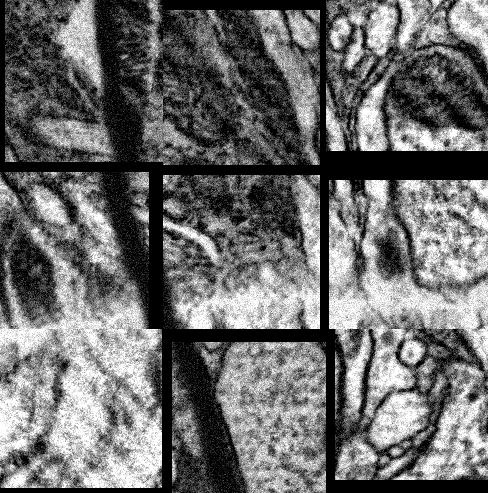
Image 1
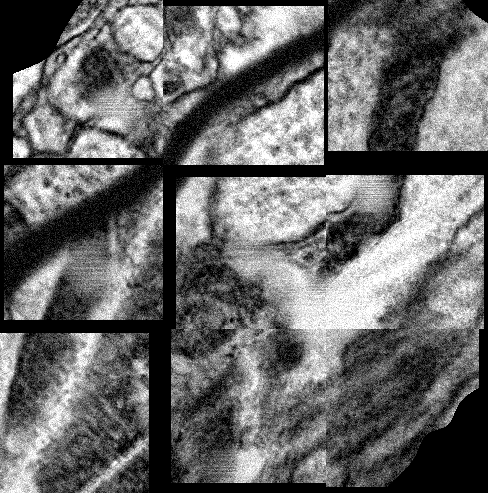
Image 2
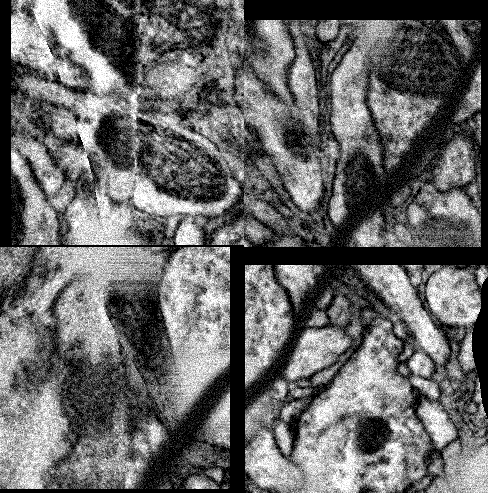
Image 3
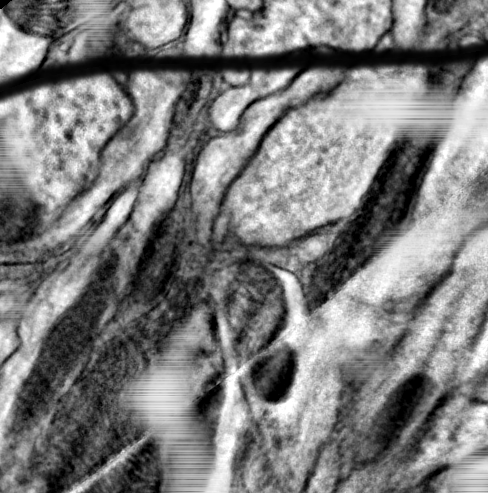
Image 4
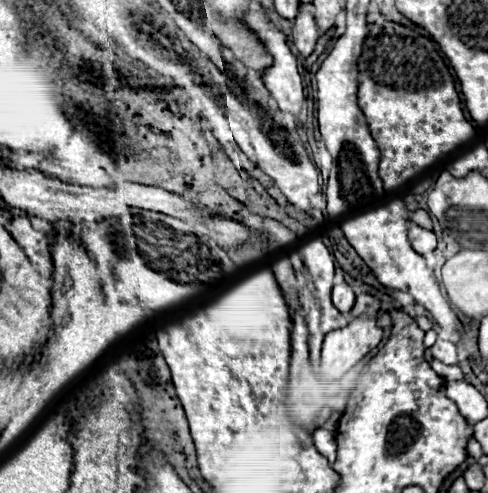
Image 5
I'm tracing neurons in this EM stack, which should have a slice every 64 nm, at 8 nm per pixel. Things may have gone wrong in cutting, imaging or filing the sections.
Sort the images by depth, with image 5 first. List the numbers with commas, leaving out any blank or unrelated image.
5, 3, 1, 4, 2

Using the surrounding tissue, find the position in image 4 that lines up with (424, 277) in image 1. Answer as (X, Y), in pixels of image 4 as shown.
(124, 108)

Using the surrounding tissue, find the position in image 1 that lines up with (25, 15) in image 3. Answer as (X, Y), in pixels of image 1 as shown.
(74, 66)

